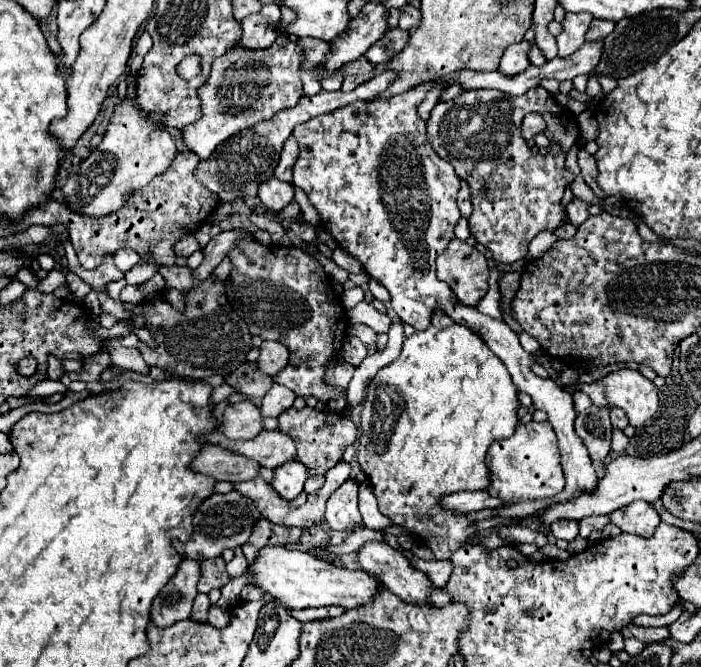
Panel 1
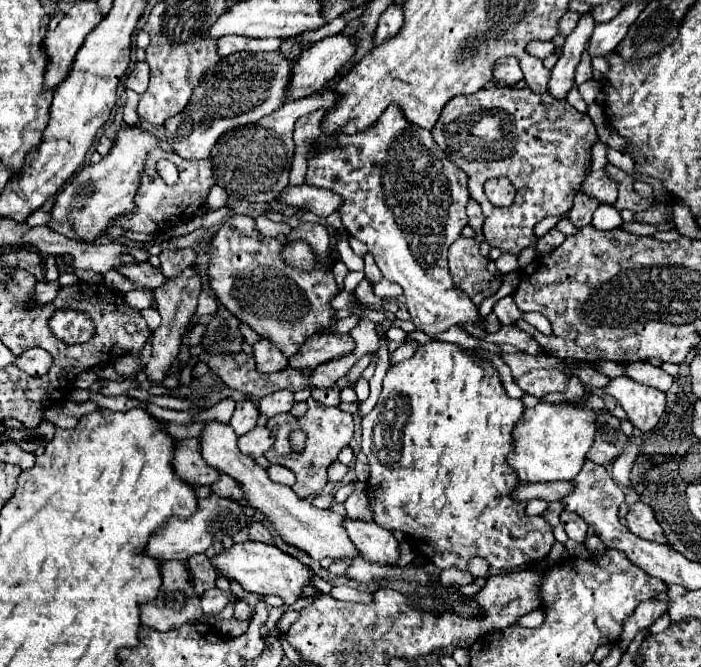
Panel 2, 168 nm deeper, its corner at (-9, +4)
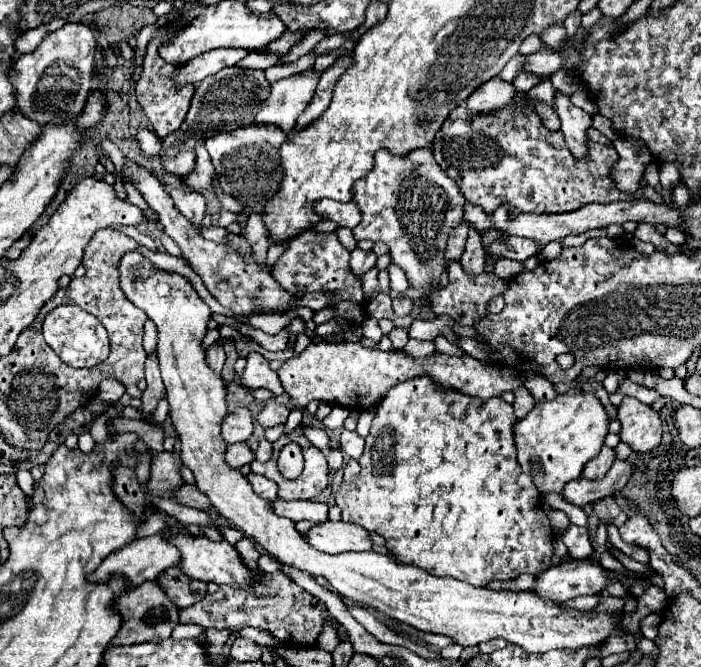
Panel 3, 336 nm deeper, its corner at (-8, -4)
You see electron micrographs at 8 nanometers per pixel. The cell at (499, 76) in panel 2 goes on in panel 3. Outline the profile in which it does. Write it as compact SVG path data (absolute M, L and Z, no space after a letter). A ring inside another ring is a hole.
M494 77L490 81L486 81L486 85L478 87L468 99L466 99L466 107L470 113L490 113L500 109L502 105L510 103L516 95L516 89L510 81L504 81L500 77Z

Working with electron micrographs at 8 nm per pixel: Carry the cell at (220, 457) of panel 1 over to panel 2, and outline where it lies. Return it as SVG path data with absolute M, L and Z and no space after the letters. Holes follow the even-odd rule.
M195 437L177 441L171 463L173 463L175 475L181 481L189 483L191 487L211 485L211 481L215 481L215 477L221 475L221 473L215 473L215 469L211 469L203 461L203 457L199 457L199 443L195 443Z

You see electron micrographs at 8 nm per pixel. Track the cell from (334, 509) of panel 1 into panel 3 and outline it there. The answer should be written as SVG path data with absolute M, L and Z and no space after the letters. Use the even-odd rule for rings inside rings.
M276 499L272 507L278 511L278 515L284 515L292 521L312 521L312 523L328 520L328 505L318 501L282 501Z

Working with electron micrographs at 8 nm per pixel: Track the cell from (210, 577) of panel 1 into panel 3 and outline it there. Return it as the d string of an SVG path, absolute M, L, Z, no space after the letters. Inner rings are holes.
M180 567L166 569L158 577L158 583L164 587L166 595L182 609L194 605L196 601L200 601L206 595L206 583L188 577L186 573L182 573Z

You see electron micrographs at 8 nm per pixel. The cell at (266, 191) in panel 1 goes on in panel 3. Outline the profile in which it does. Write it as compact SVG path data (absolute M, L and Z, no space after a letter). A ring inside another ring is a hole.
M322 199L314 203L314 211L322 213L324 219L330 219L334 223L338 223L340 227L356 227L360 223L360 211L358 205L354 205L352 201L348 203L340 203L334 199Z

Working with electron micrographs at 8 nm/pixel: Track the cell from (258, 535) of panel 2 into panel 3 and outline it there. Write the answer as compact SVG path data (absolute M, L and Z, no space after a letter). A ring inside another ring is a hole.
M244 537L244 539L240 539L236 545L234 545L236 549L238 549L238 553L242 555L242 559L244 559L244 563L248 565L248 567L252 567L254 569L254 565L258 565L258 559L260 559L260 553L258 553L258 549L256 549L256 545L248 539L248 537Z

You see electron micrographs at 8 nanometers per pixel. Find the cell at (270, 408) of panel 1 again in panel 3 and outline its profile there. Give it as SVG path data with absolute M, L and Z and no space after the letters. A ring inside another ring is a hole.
M268 401L268 403L264 405L264 409L260 411L260 415L258 415L258 423L260 423L264 429L268 429L268 427L274 427L274 425L286 423L288 413L290 413L290 409L288 409L286 405L276 403L276 401Z

